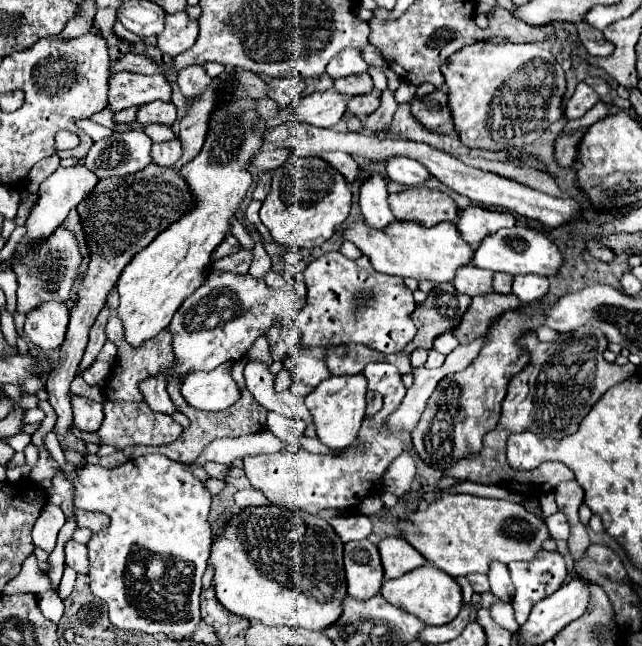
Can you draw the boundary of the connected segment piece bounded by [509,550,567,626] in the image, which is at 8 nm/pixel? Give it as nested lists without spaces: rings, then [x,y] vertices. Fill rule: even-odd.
[[[547,550],[537,552],[531,562],[509,564],[509,572],[515,584],[513,608],[519,626],[527,620],[533,604],[559,590],[567,578],[563,556],[559,552]]]

